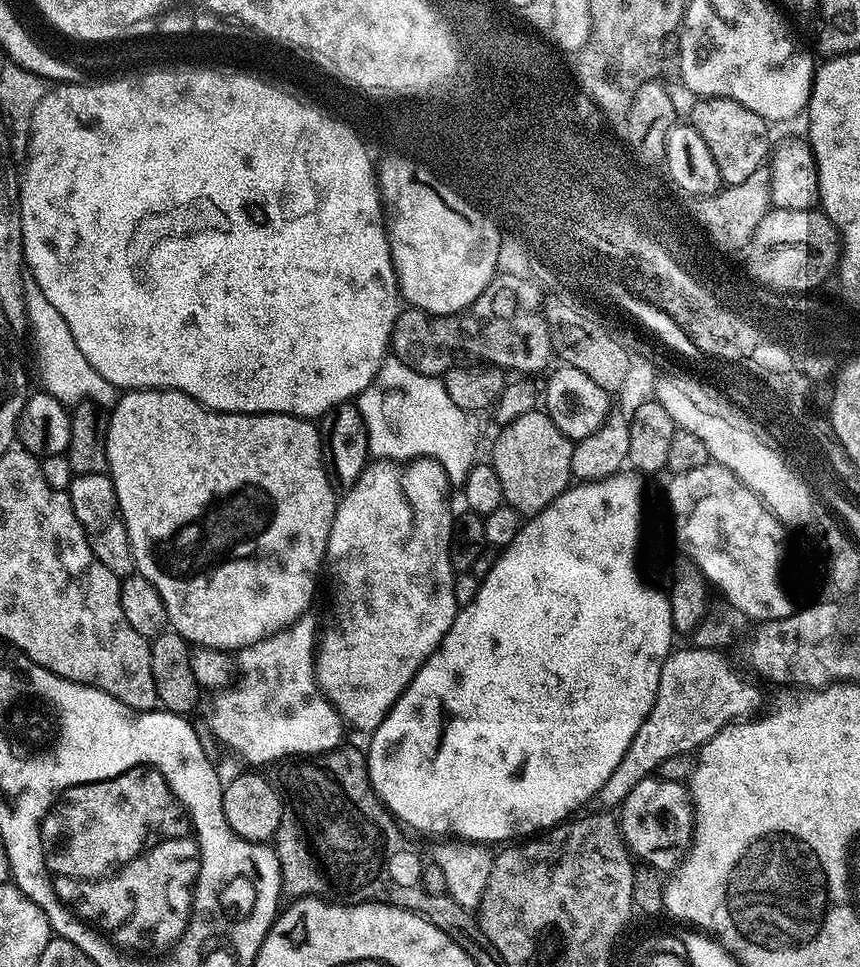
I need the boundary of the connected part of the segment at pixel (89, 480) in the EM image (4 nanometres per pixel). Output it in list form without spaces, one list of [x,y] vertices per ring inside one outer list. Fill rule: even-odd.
[[[102,472],[73,475],[67,494],[74,506],[74,514],[90,542],[90,550],[94,550],[94,558],[98,558],[98,562],[102,562],[102,566],[106,566],[106,570],[110,570],[115,576],[123,578],[133,575],[136,563],[132,557],[126,522],[120,513],[118,494],[114,490],[111,475]]]

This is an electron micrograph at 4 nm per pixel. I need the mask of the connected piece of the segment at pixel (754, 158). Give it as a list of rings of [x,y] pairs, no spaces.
[[[705,96],[695,101],[690,122],[698,134],[702,134],[702,142],[706,142],[714,163],[718,166],[718,174],[725,185],[741,184],[754,174],[754,170],[765,167],[770,156],[768,148],[769,121],[763,120],[754,110],[746,110],[738,102],[730,98]]]

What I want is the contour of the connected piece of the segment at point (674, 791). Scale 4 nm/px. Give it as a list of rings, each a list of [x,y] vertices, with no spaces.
[[[649,778],[638,782],[619,809],[618,819],[624,843],[641,865],[660,874],[672,874],[684,863],[692,846],[696,813],[692,793],[681,781]]]

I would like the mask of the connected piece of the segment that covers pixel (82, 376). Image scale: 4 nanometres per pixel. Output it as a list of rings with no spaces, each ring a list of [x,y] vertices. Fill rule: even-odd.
[[[31,274],[25,275],[24,278],[24,297],[26,298],[30,332],[33,332],[36,338],[36,352],[40,358],[40,378],[44,382],[43,391],[58,398],[65,406],[75,406],[81,404],[83,400],[91,400],[97,406],[115,405],[118,399],[117,388],[110,382],[106,382],[106,378],[102,378],[102,374],[98,374],[98,370],[94,370],[94,366],[90,366],[90,362],[86,362],[82,350],[78,350],[78,342],[74,342],[74,334],[70,334],[70,326],[66,322],[66,318],[62,318],[62,314],[58,314],[56,307],[46,299],[46,294],[42,294],[38,282]]]

